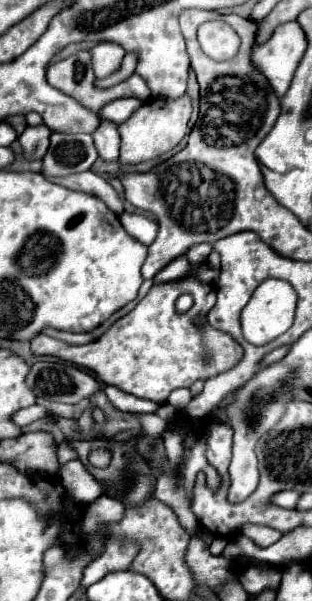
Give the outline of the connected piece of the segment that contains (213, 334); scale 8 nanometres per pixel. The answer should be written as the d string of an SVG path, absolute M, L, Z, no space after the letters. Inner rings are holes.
M192 264L192 274L179 279L179 283L153 285L137 307L115 321L97 341L77 347L47 335L35 335L31 339L31 351L35 355L53 355L81 365L101 379L103 385L115 385L125 393L151 401L165 401L173 389L191 387L197 379L205 381L211 375L219 375L219 371L227 371L239 363L243 349L239 349L235 339L231 339L225 331L215 331L215 327L207 323L207 311L211 311L215 303L215 287L209 283L199 283L195 277L201 265ZM183 293L193 295L195 305L181 315L175 311L175 299ZM197 319L201 325L195 325Z

